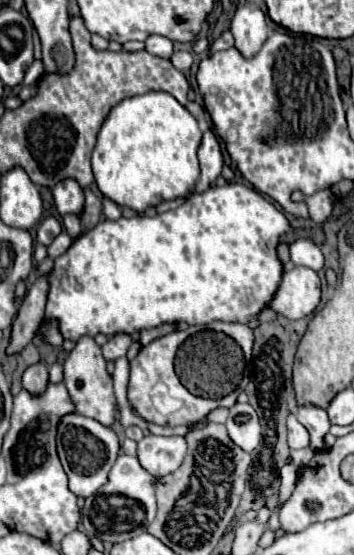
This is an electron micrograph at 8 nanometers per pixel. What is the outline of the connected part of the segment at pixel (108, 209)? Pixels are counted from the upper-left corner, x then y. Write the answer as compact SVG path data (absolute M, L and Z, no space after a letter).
M103 198L103 214L105 214L105 218L109 218L109 220L119 220L119 218L121 218L121 208L119 208L113 200Z

